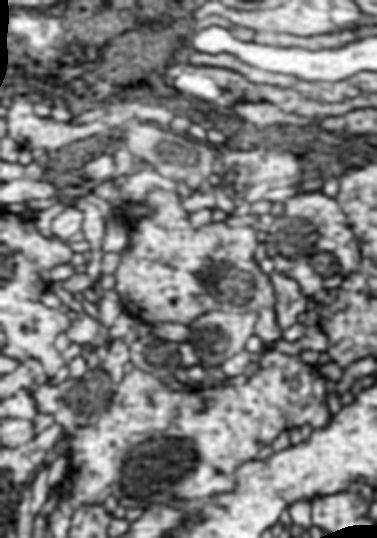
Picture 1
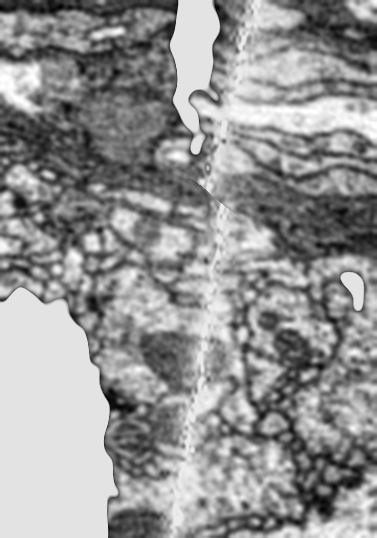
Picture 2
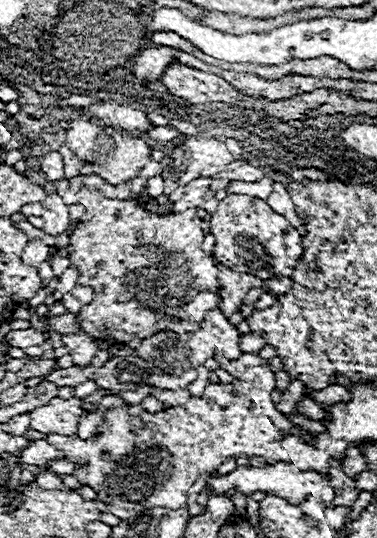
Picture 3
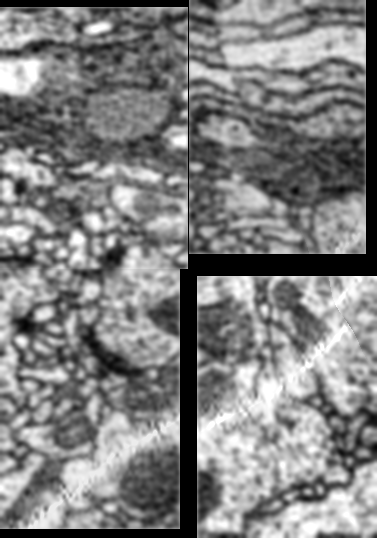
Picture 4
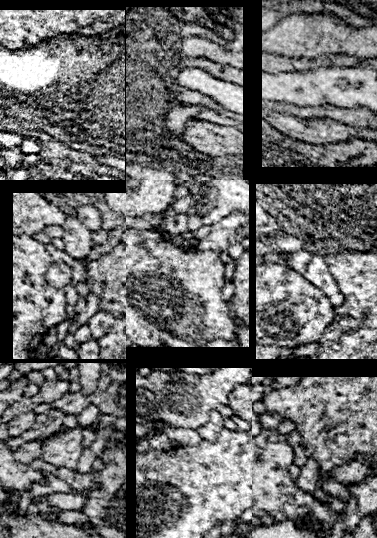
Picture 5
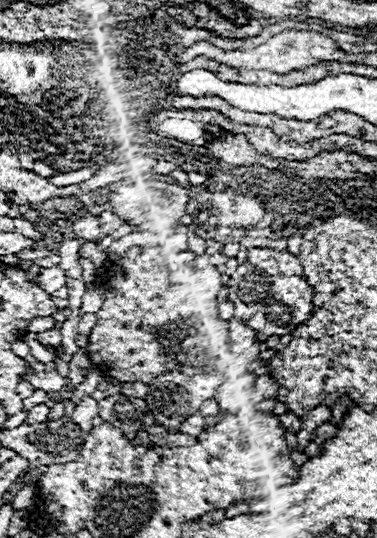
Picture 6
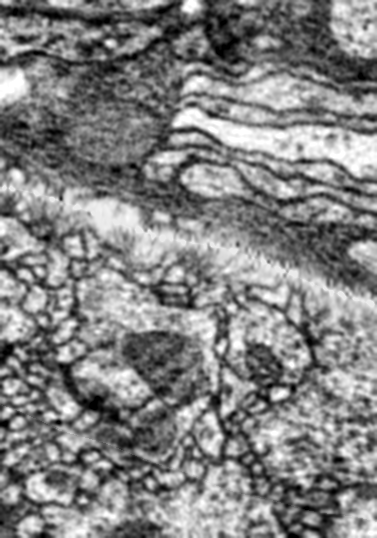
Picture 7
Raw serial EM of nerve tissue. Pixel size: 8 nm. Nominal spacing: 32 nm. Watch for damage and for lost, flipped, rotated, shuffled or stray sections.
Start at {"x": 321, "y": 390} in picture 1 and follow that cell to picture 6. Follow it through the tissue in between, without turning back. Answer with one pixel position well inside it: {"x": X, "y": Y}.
{"x": 121, "y": 493}

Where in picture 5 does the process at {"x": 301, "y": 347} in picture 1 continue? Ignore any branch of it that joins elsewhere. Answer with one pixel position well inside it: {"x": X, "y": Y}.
{"x": 270, "y": 422}

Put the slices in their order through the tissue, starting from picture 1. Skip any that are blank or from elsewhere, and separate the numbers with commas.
1, 6, 4, 2, 7, 3, 5

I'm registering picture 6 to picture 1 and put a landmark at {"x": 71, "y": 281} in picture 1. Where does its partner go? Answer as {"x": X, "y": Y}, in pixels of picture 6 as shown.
{"x": 45, "y": 333}

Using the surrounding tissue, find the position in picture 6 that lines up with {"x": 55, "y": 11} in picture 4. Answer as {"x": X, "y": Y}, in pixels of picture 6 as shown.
{"x": 69, "y": 6}

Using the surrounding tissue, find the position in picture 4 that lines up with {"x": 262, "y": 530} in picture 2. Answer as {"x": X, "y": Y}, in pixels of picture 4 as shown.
{"x": 314, "y": 501}

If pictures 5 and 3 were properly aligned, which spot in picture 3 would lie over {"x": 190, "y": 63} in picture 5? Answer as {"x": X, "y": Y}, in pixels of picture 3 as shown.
{"x": 169, "y": 1}

